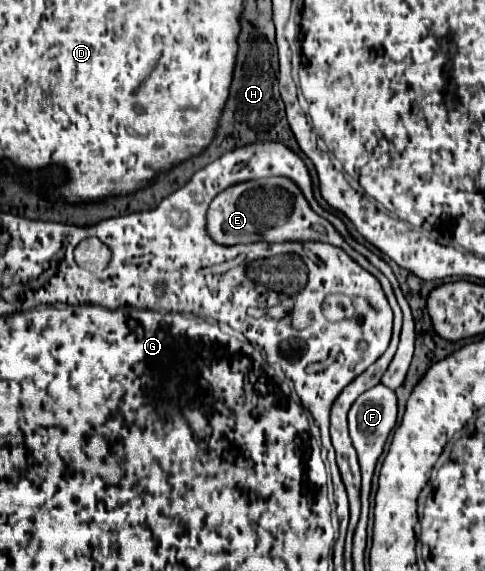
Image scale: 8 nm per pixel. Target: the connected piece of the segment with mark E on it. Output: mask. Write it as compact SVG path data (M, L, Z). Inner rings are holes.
M269 177L259 181L245 181L221 191L207 209L207 233L219 245L237 243L287 243L287 241L321 241L343 249L345 239L335 231L335 227L311 211L299 187L285 177Z

